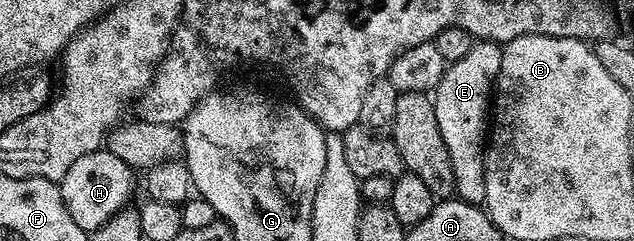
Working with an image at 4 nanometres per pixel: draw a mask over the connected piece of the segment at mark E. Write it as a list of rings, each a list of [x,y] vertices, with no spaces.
[[[478,41],[463,56],[463,60],[450,62],[445,67],[443,80],[439,80],[431,97],[435,104],[435,120],[439,120],[439,132],[443,136],[443,144],[447,144],[447,156],[451,156],[451,168],[455,172],[455,194],[464,202],[476,204],[485,200],[485,152],[487,149],[487,119],[491,114],[491,95],[501,67],[502,47],[495,42]]]

